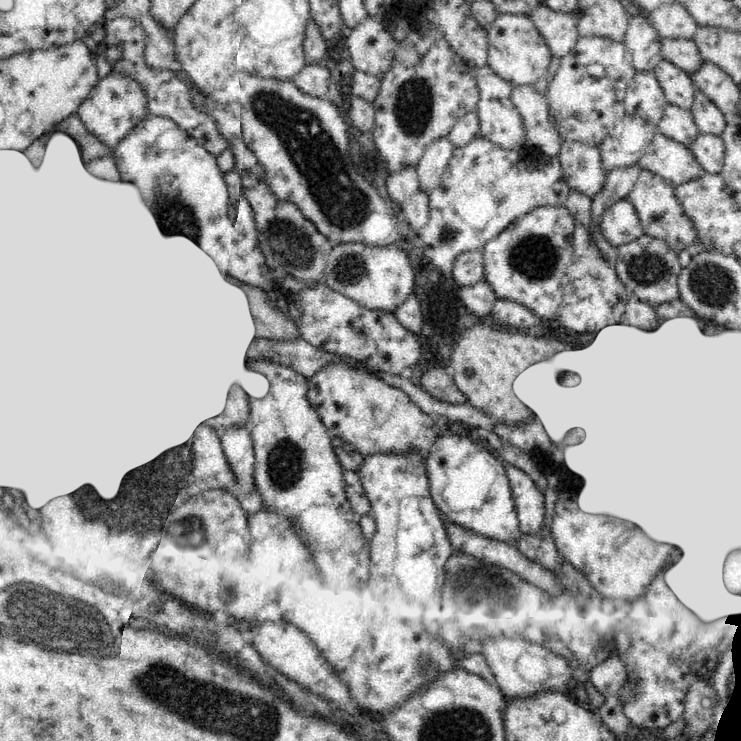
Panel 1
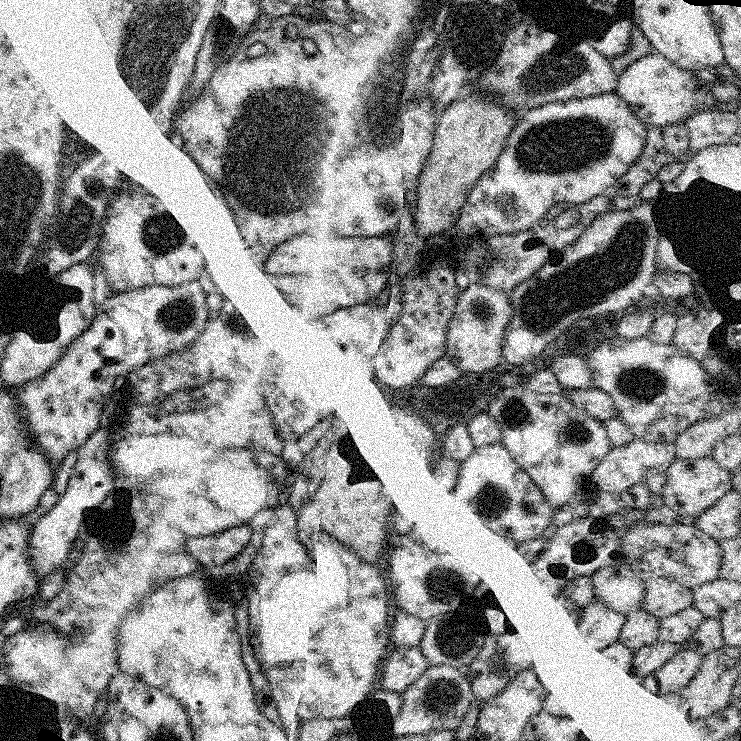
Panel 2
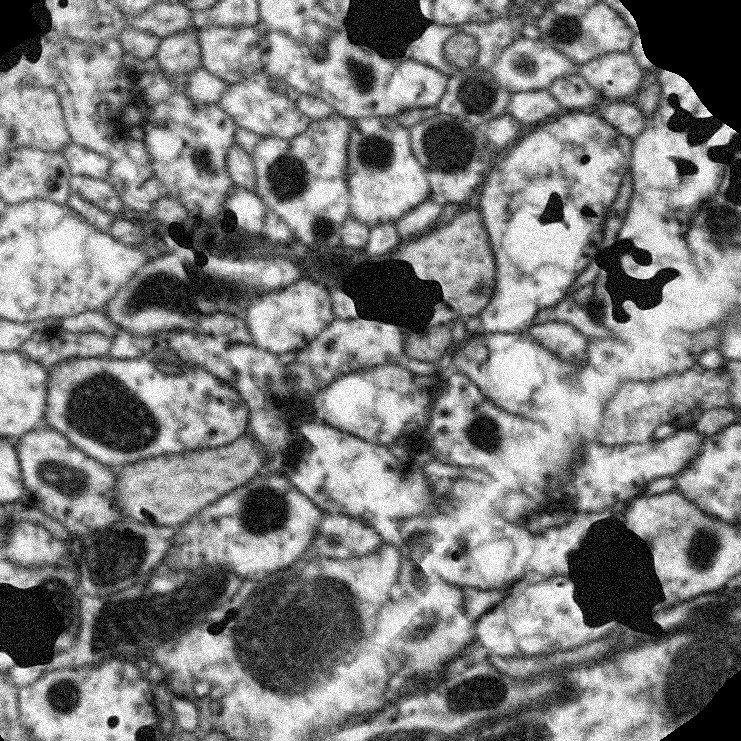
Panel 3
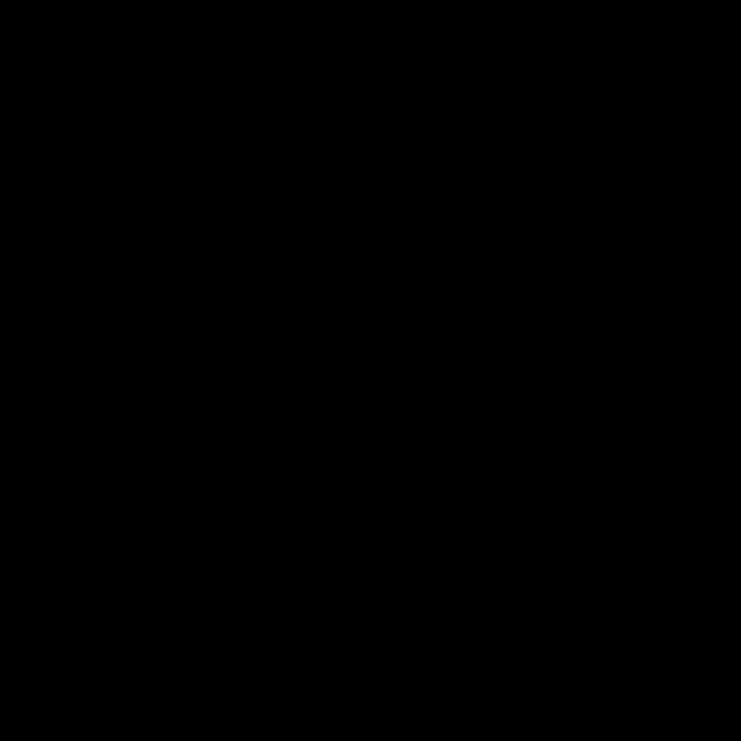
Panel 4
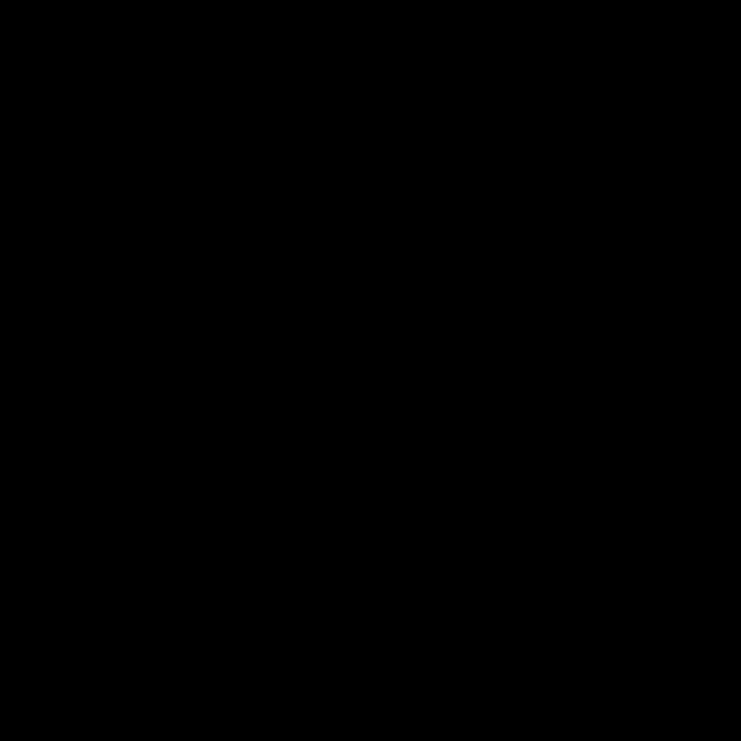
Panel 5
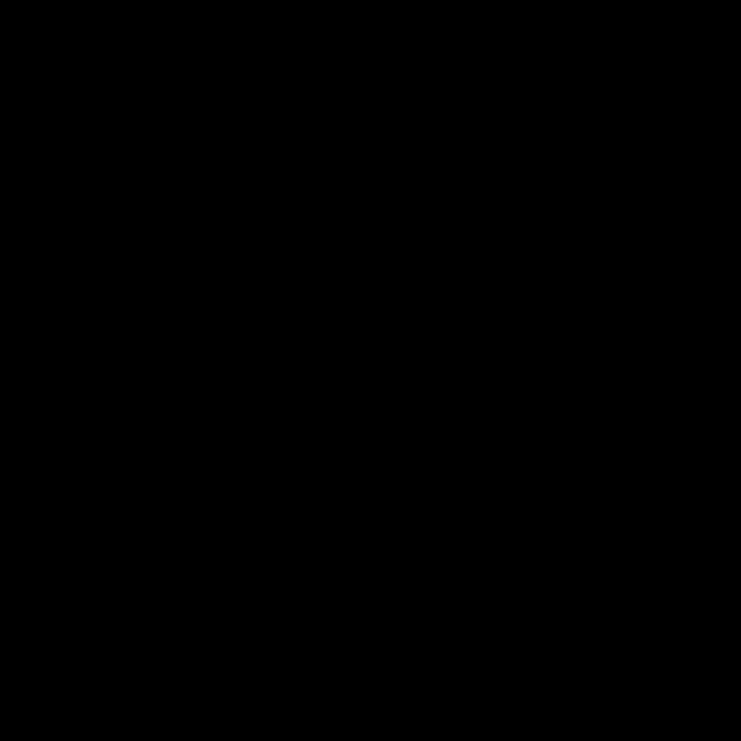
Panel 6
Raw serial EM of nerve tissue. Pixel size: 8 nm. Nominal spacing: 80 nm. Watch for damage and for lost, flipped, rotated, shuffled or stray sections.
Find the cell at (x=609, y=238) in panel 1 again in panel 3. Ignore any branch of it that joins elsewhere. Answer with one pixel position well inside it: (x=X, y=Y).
(x=356, y=83)

